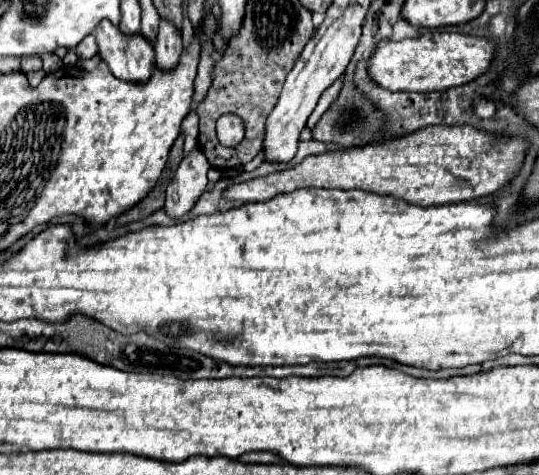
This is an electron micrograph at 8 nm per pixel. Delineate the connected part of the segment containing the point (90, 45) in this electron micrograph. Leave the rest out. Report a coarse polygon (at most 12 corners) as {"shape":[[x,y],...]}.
{"shape":[[94,35],[76,45],[76,55],[90,59],[98,53]]}

